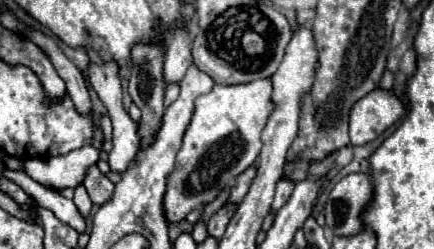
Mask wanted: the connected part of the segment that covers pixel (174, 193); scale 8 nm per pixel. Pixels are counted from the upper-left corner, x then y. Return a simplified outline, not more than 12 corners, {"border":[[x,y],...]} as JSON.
{"border":[[271,78],[215,84],[165,192],[177,222],[261,150]]}

